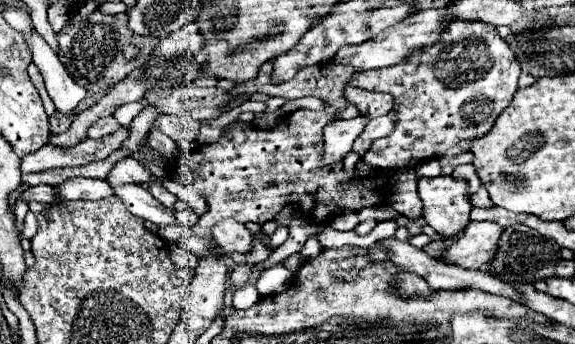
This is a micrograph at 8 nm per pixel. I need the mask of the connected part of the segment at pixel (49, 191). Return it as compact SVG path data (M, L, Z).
M31 186L27 188L23 194L21 194L21 200L25 202L31 202L31 200L37 200L37 202L49 202L49 204L55 204L55 196L53 196L53 186Z

